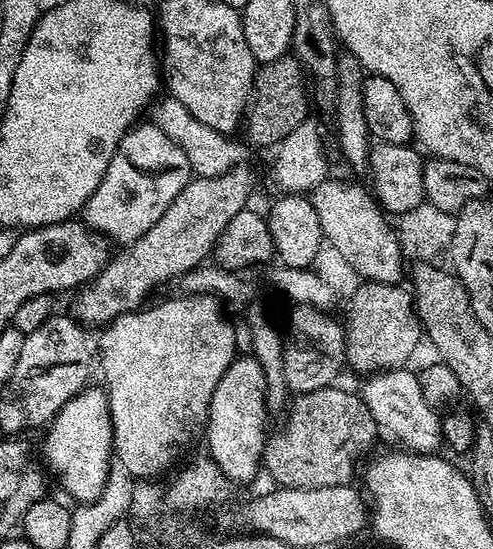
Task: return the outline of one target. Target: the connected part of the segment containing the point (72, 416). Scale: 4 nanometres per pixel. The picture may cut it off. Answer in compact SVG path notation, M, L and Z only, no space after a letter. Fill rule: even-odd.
M101 388L83 389L62 408L58 416L50 422L45 433L46 442L42 445L42 453L46 456L47 463L54 465L56 472L62 473L63 487L78 500L78 503L97 500L104 491L104 483L110 474L114 447L109 397Z

